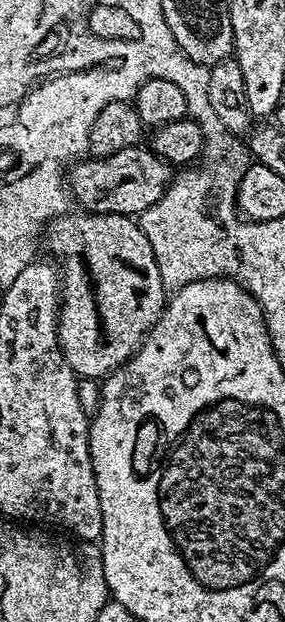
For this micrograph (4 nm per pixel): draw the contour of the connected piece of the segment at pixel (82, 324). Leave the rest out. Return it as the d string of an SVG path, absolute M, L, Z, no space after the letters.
M67 211L54 218L44 230L44 249L51 253L49 256L60 266L61 273L58 342L64 359L68 359L79 378L105 379L142 346L146 334L166 307L168 290L160 279L160 267L156 267L156 255L152 243L148 243L145 228L139 222L137 225L133 216L74 212Z

